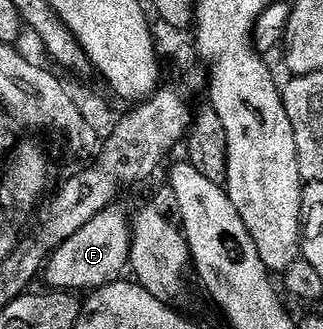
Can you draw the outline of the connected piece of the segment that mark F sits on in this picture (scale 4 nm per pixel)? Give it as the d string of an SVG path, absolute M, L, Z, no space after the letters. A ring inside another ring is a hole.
M113 205L94 217L74 237L70 237L56 252L49 257L48 264L42 272L43 282L48 282L56 293L87 293L99 292L101 287L111 283L119 283L125 278L124 267L132 261L132 243L134 227L130 215L119 211L119 206Z

